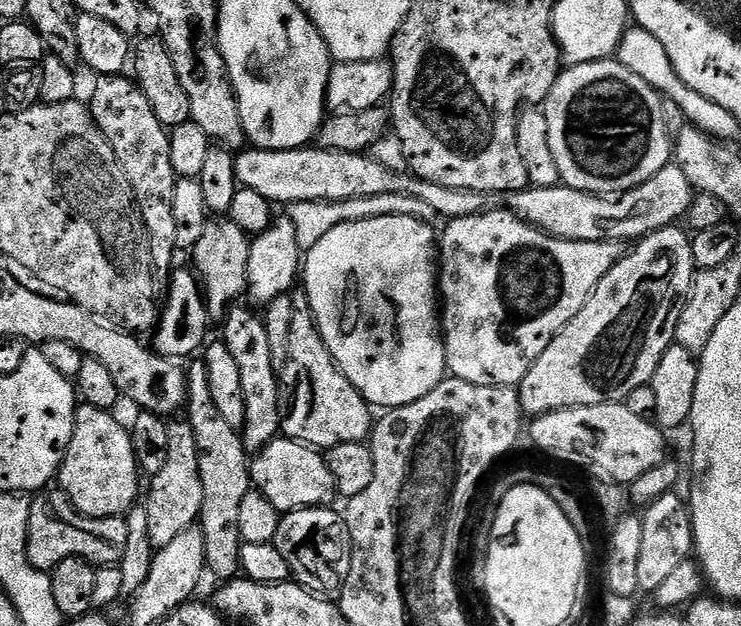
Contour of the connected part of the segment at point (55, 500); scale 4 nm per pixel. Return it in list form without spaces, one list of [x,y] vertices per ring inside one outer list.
[[[59,490],[41,491],[31,497],[31,502],[28,560],[35,568],[51,573],[52,569],[58,566],[58,562],[71,556],[87,560],[93,566],[119,565],[126,550],[127,519],[119,516],[110,518],[83,516]]]

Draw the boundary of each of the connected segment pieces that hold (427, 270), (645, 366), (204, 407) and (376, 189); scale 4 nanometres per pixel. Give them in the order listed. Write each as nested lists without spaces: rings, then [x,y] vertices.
[[[375,216],[369,220],[355,220],[349,224],[339,224],[322,238],[313,248],[307,249],[302,260],[302,288],[308,291],[307,307],[312,309],[316,319],[316,329],[322,334],[330,354],[335,358],[336,365],[346,374],[346,378],[362,393],[369,405],[380,410],[401,408],[410,402],[418,402],[434,386],[438,386],[446,376],[446,357],[444,354],[444,338],[442,335],[442,312],[438,307],[438,232],[426,220],[413,216]]]
[[[683,227],[663,228],[643,237],[633,250],[625,251],[611,270],[588,295],[586,306],[552,339],[550,346],[530,366],[526,378],[518,385],[521,413],[529,417],[544,416],[563,408],[581,408],[595,404],[627,401],[630,390],[651,384],[662,354],[674,343],[675,327],[683,306],[687,305],[692,280],[698,269],[692,261],[692,242]]]
[[[196,358],[191,361],[192,365],[187,365],[186,375],[188,377],[188,398],[186,401],[186,419],[188,424],[194,430],[194,434],[198,438],[198,474],[202,474],[202,510],[200,511],[200,519],[198,521],[198,527],[202,530],[202,538],[206,538],[206,568],[209,573],[212,572],[217,576],[217,581],[227,582],[237,575],[241,571],[240,567],[240,546],[241,538],[240,531],[238,530],[238,518],[240,517],[240,511],[242,507],[242,498],[246,498],[246,494],[253,491],[252,487],[252,470],[250,467],[250,453],[244,449],[243,435],[234,426],[229,426],[225,420],[222,419],[222,414],[218,410],[218,406],[214,406],[214,398],[210,394],[210,378],[206,374],[206,366],[203,359]]]
[[[319,146],[291,148],[288,151],[248,148],[235,160],[237,183],[255,190],[262,198],[276,206],[291,206],[298,201],[342,202],[361,200],[375,196],[413,196],[436,211],[445,221],[473,216],[489,207],[489,197],[482,192],[458,190],[450,186],[438,186],[434,182],[419,180],[407,170],[387,168],[375,155],[362,152],[339,152]]]

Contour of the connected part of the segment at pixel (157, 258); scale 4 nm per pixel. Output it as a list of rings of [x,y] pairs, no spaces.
[[[124,74],[99,77],[90,99],[90,111],[94,122],[110,142],[126,178],[132,183],[140,217],[148,231],[152,267],[157,277],[164,278],[173,267],[172,259],[178,255],[174,242],[174,186],[178,177],[174,162],[170,162],[170,132],[158,122],[158,118],[154,118],[154,110],[150,110],[150,102],[146,102],[140,85],[135,79],[128,77],[127,80],[126,77]]]

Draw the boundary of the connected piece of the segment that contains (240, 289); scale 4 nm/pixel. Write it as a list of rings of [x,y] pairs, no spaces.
[[[230,218],[209,219],[202,238],[190,249],[191,267],[197,277],[202,278],[202,295],[208,307],[208,319],[212,322],[223,322],[228,319],[229,310],[236,300],[248,291],[248,267],[250,266],[250,246],[252,240],[249,233],[242,230]]]

